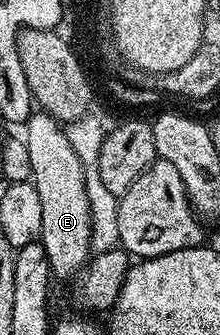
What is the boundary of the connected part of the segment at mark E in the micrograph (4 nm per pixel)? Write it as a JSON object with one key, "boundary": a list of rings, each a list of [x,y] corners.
{"boundary":[[[34,113],[23,124],[23,138],[27,145],[27,153],[31,157],[31,182],[39,193],[39,202],[43,204],[43,225],[41,226],[40,245],[45,250],[49,262],[48,270],[54,276],[65,279],[76,276],[91,258],[91,205],[87,201],[87,185],[83,185],[83,167],[79,165],[79,157],[75,157],[75,149],[65,136],[65,127],[44,113]]]}

